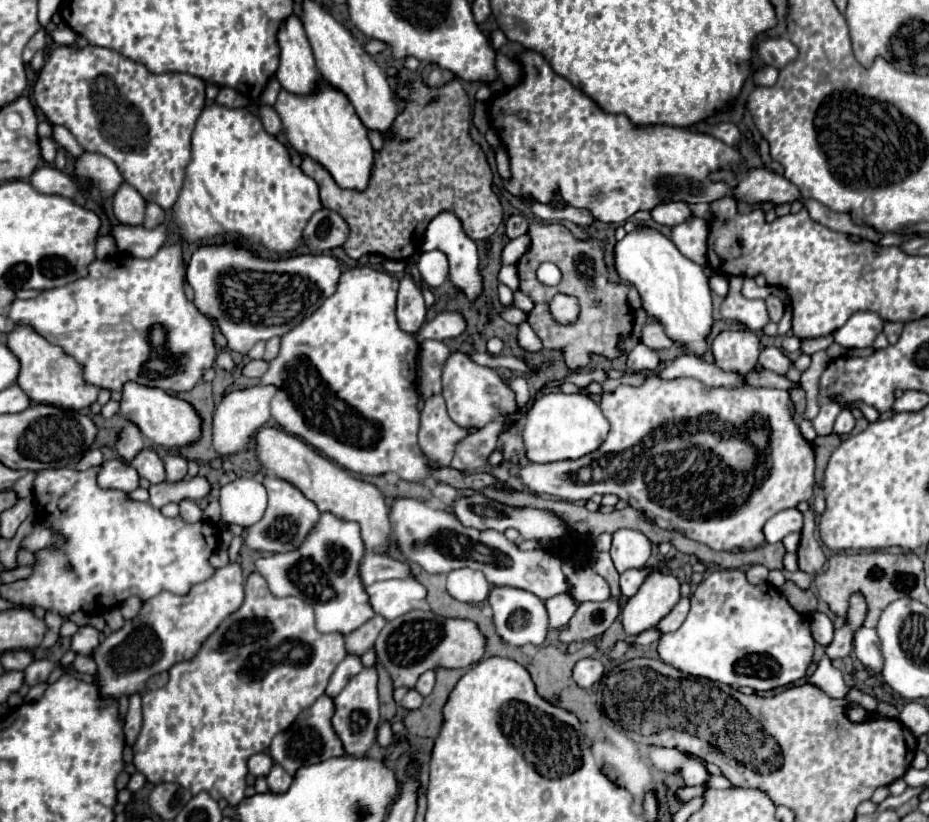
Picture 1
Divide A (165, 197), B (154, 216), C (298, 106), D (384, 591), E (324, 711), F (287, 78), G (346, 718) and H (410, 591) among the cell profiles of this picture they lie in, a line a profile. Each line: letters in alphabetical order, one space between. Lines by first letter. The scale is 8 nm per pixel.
A
B
C
D H
E
F
G

